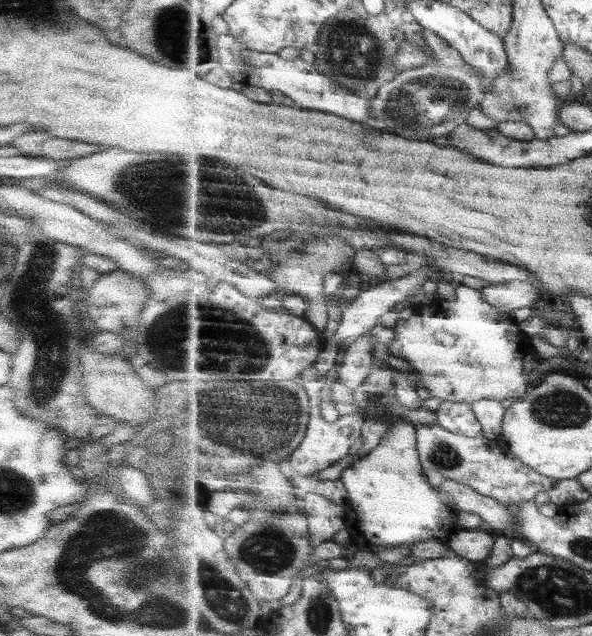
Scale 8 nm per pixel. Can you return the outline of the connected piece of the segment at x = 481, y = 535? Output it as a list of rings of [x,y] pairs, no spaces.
[[[463,530],[448,542],[449,548],[460,558],[485,562],[492,554],[496,537],[481,530]]]

